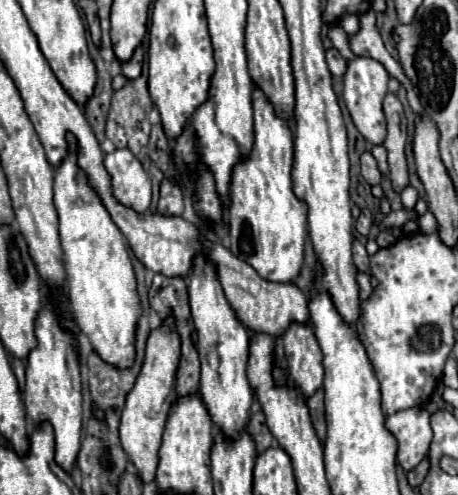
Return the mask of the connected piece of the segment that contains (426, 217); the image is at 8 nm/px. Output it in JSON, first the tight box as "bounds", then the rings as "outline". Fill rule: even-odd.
{"bounds":[418,211,437,234],"outline":[[[427,211],[424,215],[419,217],[418,224],[420,231],[422,231],[425,234],[431,234],[436,232],[437,230],[436,219],[430,211]]]}

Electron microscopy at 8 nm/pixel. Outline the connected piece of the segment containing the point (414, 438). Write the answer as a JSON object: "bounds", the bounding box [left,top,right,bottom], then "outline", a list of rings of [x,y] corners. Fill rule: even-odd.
{"bounds":[386,406,432,472],"outline":[[[422,406],[402,410],[398,414],[388,416],[386,428],[398,440],[398,462],[400,462],[400,466],[406,472],[410,472],[426,456],[428,446],[432,442],[430,414]]]}

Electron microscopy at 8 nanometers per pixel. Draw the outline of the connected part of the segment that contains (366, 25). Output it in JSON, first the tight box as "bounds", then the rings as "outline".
{"bounds":[350,10,422,116],"outline":[[[368,10],[366,14],[360,16],[360,22],[362,22],[362,28],[358,34],[354,34],[350,38],[350,48],[356,56],[370,56],[374,60],[380,60],[384,64],[384,68],[388,70],[388,74],[392,78],[396,78],[402,88],[406,90],[406,96],[408,96],[408,104],[410,108],[414,110],[416,116],[422,116],[422,106],[420,106],[420,100],[418,100],[418,94],[414,92],[414,86],[410,86],[410,80],[406,78],[402,66],[398,64],[398,60],[394,60],[388,50],[384,48],[384,42],[380,38],[380,32],[376,28],[376,14],[374,10]]]}

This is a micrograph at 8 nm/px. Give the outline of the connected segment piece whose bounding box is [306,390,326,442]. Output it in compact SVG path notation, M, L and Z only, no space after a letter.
M318 390L312 398L308 398L308 408L310 408L310 416L314 418L314 430L318 432L318 438L324 442L326 436L326 426L324 426L324 392Z

